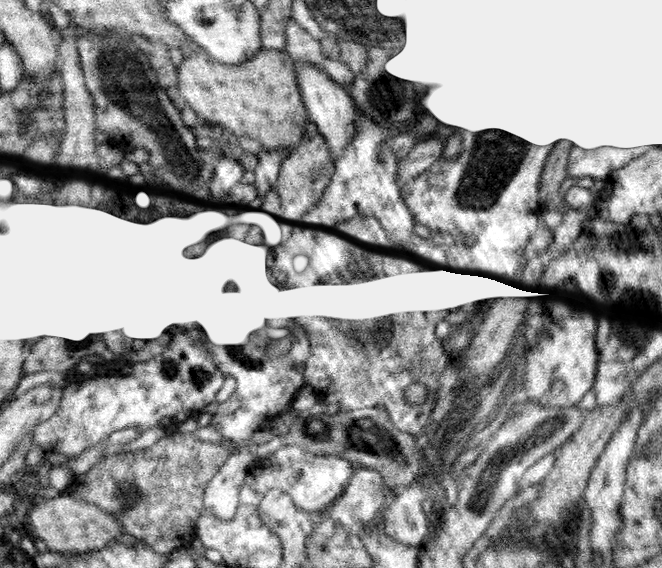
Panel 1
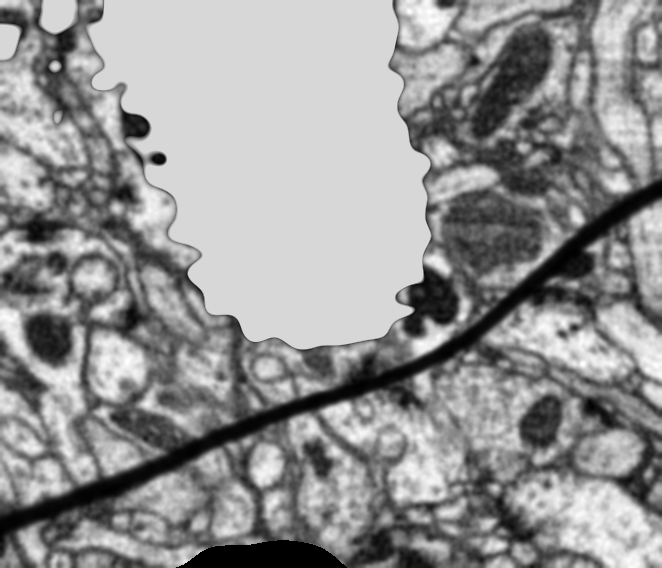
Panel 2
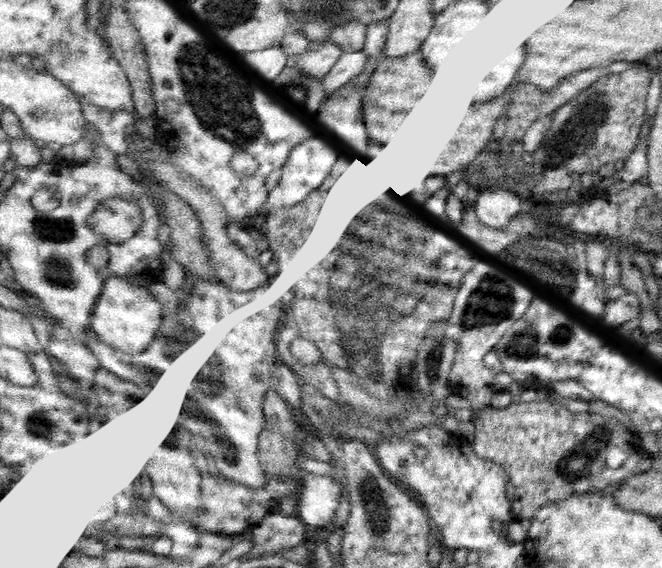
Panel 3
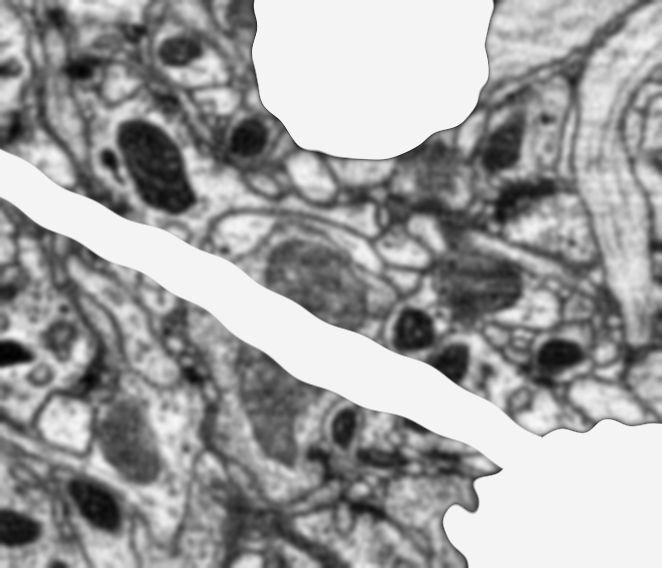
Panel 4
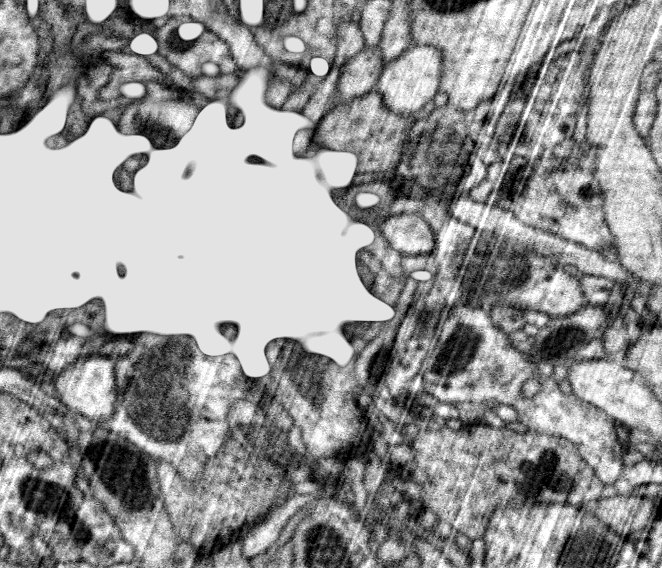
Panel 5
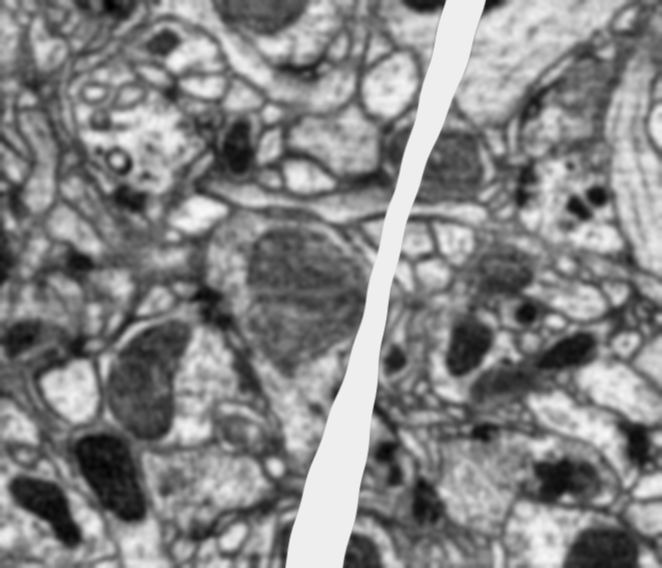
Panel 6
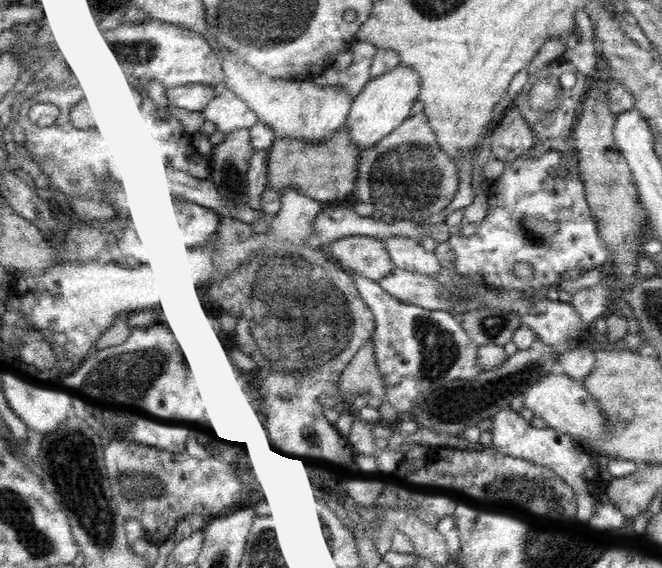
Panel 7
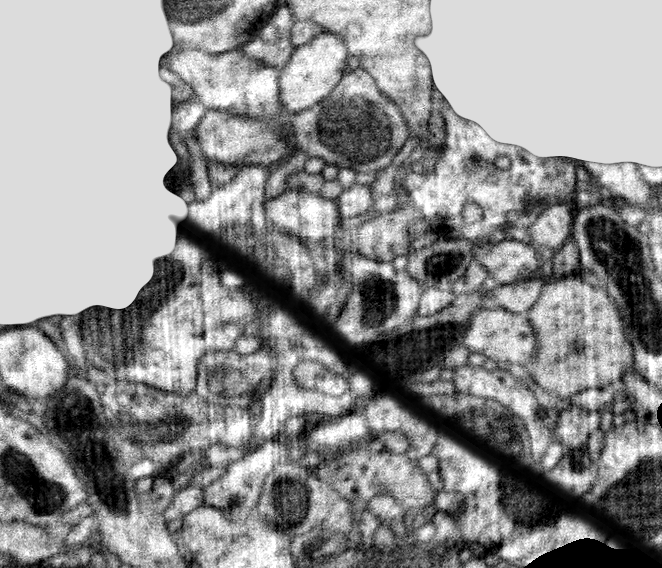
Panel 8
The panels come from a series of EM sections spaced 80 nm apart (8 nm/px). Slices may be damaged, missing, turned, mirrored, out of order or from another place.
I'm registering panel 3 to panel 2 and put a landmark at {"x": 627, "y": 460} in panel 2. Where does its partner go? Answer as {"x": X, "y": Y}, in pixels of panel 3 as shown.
{"x": 659, "y": 500}

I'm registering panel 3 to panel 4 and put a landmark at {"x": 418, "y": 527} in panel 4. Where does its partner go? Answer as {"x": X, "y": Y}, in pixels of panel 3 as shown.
{"x": 498, "y": 463}

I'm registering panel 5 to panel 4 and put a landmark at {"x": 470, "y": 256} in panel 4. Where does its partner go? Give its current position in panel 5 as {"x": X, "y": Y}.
{"x": 483, "y": 235}

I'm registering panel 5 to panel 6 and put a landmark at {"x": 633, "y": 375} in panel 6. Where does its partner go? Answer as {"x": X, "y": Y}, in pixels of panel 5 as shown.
{"x": 615, "y": 370}

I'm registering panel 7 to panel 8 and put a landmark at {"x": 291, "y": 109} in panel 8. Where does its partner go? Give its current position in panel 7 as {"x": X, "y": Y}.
{"x": 348, "y": 151}

